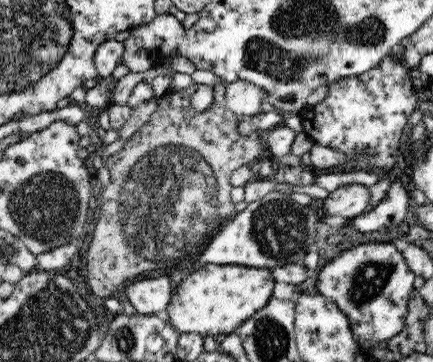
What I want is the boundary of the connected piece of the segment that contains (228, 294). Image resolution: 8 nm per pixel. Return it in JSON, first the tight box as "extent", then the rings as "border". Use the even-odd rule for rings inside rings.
{"extent":[167,265,275,338],"border":[[[205,265],[197,271],[191,271],[191,275],[187,275],[185,281],[175,289],[173,299],[167,307],[168,322],[178,333],[195,332],[203,338],[207,335],[220,338],[233,333],[236,327],[261,311],[272,299],[275,284],[269,268]]]}

